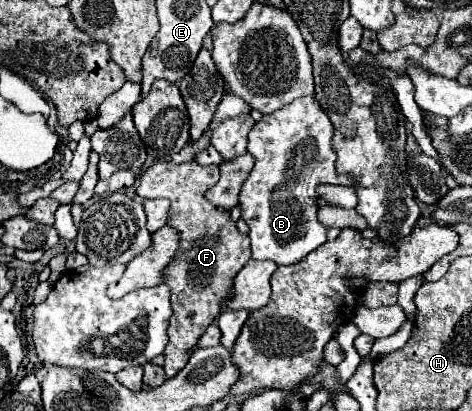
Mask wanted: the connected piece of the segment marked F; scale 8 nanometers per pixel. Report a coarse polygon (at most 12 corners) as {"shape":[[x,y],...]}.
{"shape":[[154,163],[142,199],[170,201],[164,269],[174,377],[234,297],[250,239],[204,193],[218,165]]}

